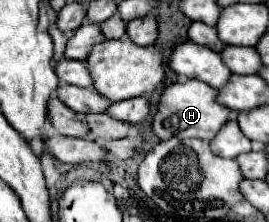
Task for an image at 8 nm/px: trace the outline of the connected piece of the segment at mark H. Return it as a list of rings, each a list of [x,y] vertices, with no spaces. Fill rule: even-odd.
[[[189,79],[185,83],[173,83],[169,87],[165,87],[163,95],[161,95],[161,105],[159,111],[153,117],[153,131],[155,135],[165,141],[171,137],[177,139],[187,139],[187,137],[197,137],[197,139],[205,139],[211,141],[217,135],[217,129],[221,129],[221,125],[225,125],[225,121],[229,121],[229,117],[237,117],[237,113],[225,105],[221,105],[217,101],[217,89],[205,85],[203,81],[197,79]]]

